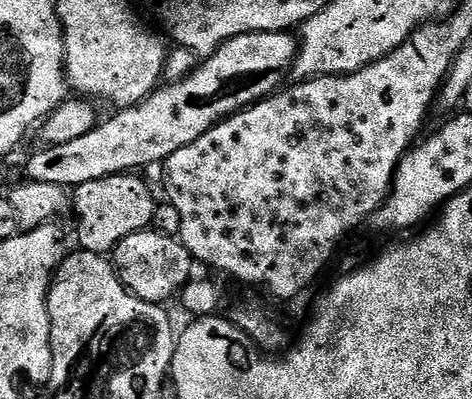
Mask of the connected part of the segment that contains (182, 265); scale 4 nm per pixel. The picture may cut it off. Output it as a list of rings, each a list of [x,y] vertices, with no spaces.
[[[153,228],[141,229],[136,235],[128,235],[128,239],[120,242],[114,248],[112,264],[118,277],[131,293],[155,303],[166,303],[169,297],[177,298],[192,277],[192,258],[182,246],[181,240]]]

